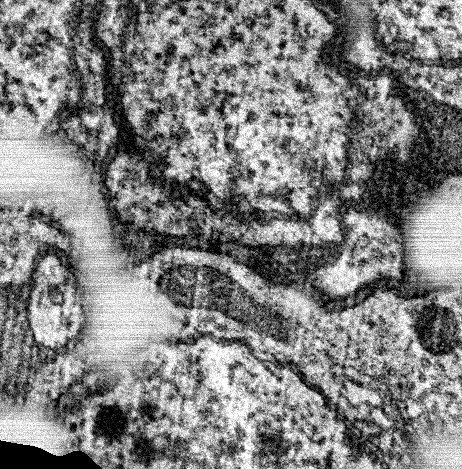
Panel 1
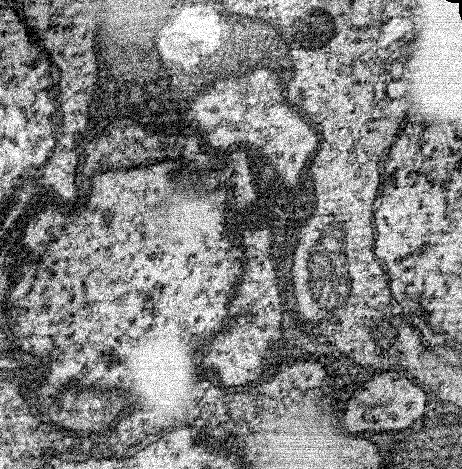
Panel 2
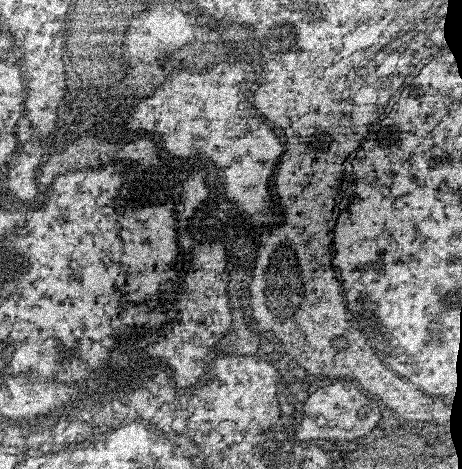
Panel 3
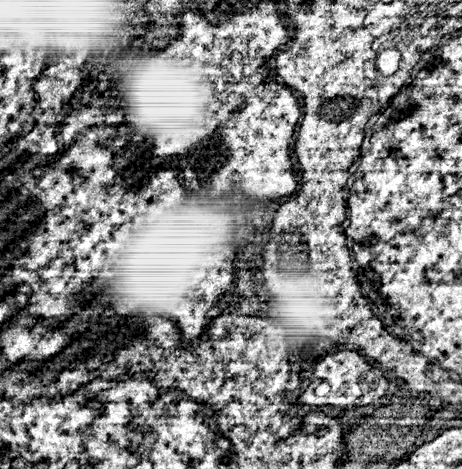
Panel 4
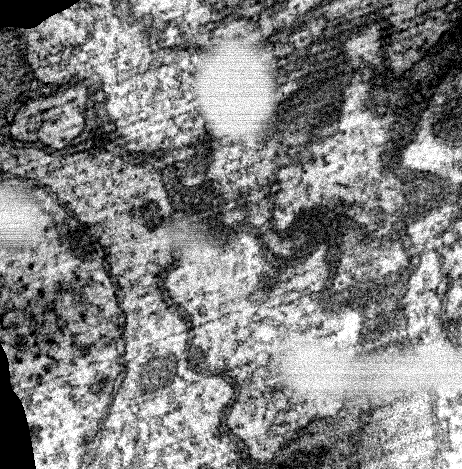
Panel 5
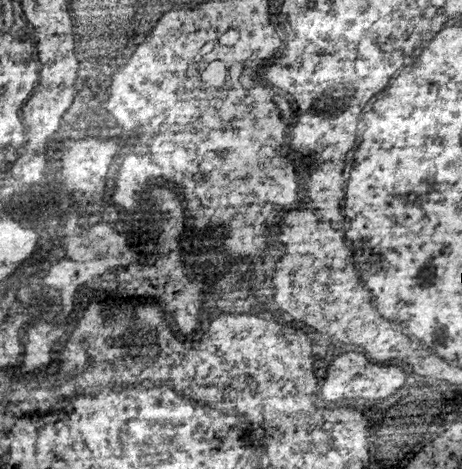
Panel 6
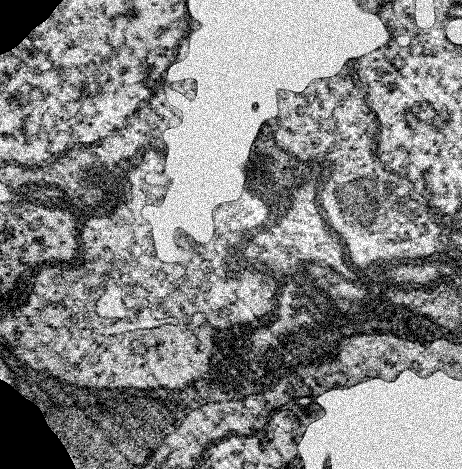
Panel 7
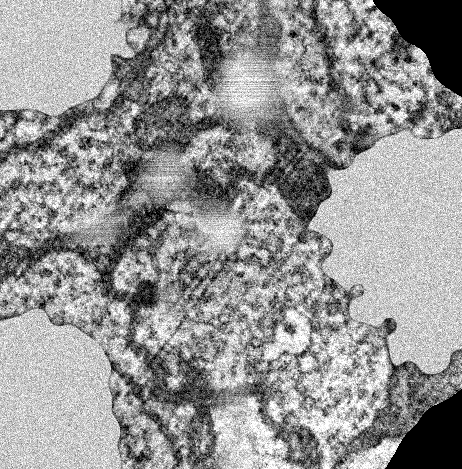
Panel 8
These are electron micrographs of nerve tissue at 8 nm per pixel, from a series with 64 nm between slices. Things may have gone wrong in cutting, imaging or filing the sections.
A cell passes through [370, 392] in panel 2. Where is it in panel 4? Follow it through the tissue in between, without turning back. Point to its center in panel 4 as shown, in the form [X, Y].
[344, 380]

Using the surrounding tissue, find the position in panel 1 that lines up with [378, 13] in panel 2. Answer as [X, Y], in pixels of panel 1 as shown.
[437, 398]

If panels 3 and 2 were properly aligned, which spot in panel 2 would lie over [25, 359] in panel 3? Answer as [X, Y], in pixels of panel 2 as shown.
[74, 362]

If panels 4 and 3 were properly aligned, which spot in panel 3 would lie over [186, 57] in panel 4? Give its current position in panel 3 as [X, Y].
[166, 96]

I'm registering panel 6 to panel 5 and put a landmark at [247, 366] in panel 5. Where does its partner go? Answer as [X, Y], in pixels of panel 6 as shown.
[239, 88]

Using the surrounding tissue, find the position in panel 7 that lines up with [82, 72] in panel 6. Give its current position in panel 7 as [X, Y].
[190, 410]

